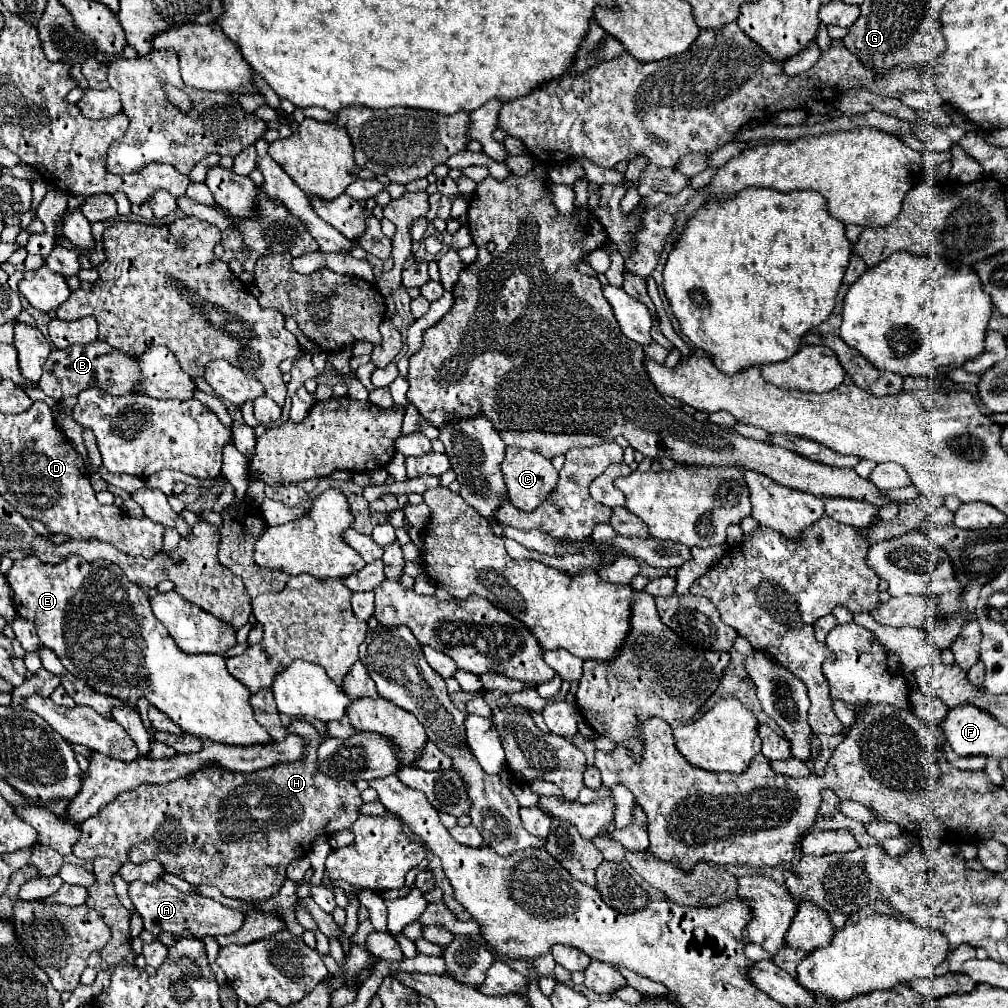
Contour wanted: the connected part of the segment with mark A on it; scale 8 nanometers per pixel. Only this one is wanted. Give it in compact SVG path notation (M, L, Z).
M155 881L155 883L131 883L129 885L129 895L133 891L133 903L137 913L143 919L143 925L151 933L159 931L169 931L173 935L195 935L199 939L203 937L215 937L215 935L231 935L239 931L243 925L245 913L229 909L213 899L207 899L203 895L195 893L183 893L177 887L165 883L165 881Z

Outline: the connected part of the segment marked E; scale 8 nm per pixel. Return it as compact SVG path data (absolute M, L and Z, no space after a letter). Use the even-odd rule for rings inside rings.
M71 555L55 565L43 563L39 557L25 557L23 561L13 563L7 573L7 581L13 589L15 609L25 619L33 617L41 643L59 655L71 675L89 683L95 691L119 697L131 705L137 697L145 697L151 705L171 717L185 733L201 739L225 745L271 743L269 733L253 717L249 689L227 671L225 659L211 653L189 655L181 651L163 623L153 615L149 595L139 585L131 583L117 565L107 561L87 563L85 559L79 559L79 555ZM137 663L141 663L145 671L141 677L137 677Z

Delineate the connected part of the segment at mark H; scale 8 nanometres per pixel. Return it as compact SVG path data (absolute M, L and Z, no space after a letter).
M291 721L287 725L287 733L307 739L307 755L299 763L279 763L251 775L205 767L195 775L185 775L183 779L175 779L165 785L139 785L129 793L121 793L109 805L109 811L101 809L99 815L81 825L81 839L73 847L73 855L85 861L107 857L117 863L145 863L155 859L163 863L167 873L173 873L193 885L217 887L225 897L243 901L271 899L285 881L287 865L293 859L307 855L315 837L349 829L359 817L359 805L363 803L351 781L333 779L317 769L317 749L323 737L309 721Z

